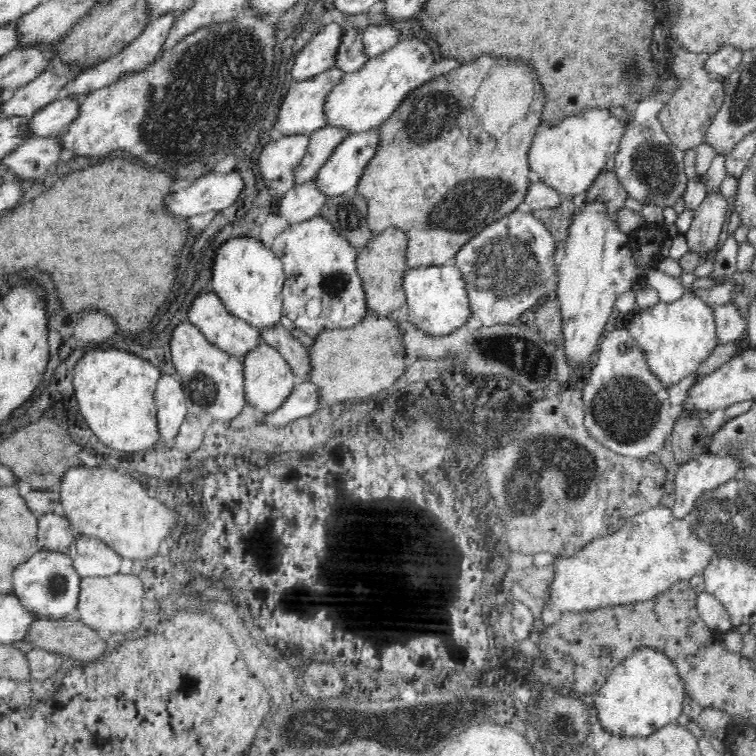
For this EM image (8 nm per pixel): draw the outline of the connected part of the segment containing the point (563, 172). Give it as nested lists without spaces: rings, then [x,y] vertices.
[[[596,107],[580,111],[538,130],[529,150],[529,167],[550,188],[564,196],[584,194],[605,170],[606,162],[621,148],[626,129],[626,121],[619,114],[612,113],[612,108]]]

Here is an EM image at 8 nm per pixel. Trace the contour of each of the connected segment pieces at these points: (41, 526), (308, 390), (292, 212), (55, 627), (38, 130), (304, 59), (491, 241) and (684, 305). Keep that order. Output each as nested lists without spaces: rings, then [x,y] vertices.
[[[46,512],[38,517],[37,542],[40,548],[67,552],[74,539],[70,521],[64,514]]]
[[[310,380],[298,381],[286,402],[272,414],[259,415],[259,420],[274,426],[284,426],[296,418],[303,418],[318,412],[322,406],[320,388],[317,384]]]
[[[312,178],[286,192],[275,204],[275,211],[291,225],[320,215],[327,198]]]
[[[77,616],[64,619],[38,618],[29,628],[26,641],[42,649],[74,658],[78,663],[91,662],[106,650],[106,641]]]
[[[63,95],[44,108],[37,110],[29,122],[29,134],[59,136],[78,116],[82,99]]]
[[[346,23],[320,26],[319,32],[296,55],[291,72],[295,82],[310,79],[335,67],[337,50],[346,27]]]
[[[514,211],[472,237],[452,260],[463,274],[469,305],[484,326],[516,324],[519,316],[554,290],[555,240],[543,219]]]
[[[687,290],[674,302],[659,300],[654,306],[638,310],[627,325],[631,336],[645,351],[650,370],[653,370],[653,373],[657,374],[657,377],[668,387],[672,384],[678,384],[683,378],[690,376],[692,372],[697,372],[702,362],[713,353],[716,345],[720,344],[713,308],[698,298],[693,290]]]

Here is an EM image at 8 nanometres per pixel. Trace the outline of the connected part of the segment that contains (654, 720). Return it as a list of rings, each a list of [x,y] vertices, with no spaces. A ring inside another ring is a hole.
[[[640,648],[614,667],[595,694],[594,712],[602,729],[620,737],[649,737],[682,714],[687,696],[676,665],[656,649]]]

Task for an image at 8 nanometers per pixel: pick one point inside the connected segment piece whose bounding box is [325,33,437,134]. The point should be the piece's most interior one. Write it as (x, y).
(367, 97)

